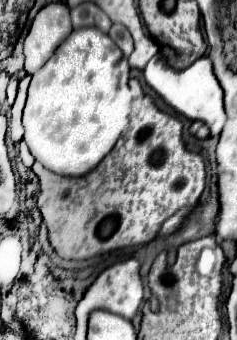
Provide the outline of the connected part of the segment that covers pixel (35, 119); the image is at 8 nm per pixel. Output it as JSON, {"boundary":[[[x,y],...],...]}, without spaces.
{"boundary":[[[99,28],[73,30],[51,60],[33,74],[29,84],[23,140],[35,160],[61,176],[91,172],[113,150],[129,124],[131,92],[127,82],[129,62],[107,34],[99,32]]]}

